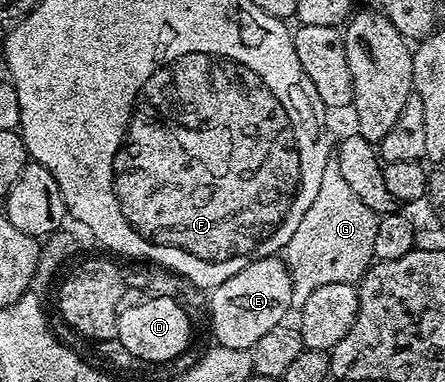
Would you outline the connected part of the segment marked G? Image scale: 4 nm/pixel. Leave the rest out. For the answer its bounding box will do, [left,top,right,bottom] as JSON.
[286,157,378,305]

